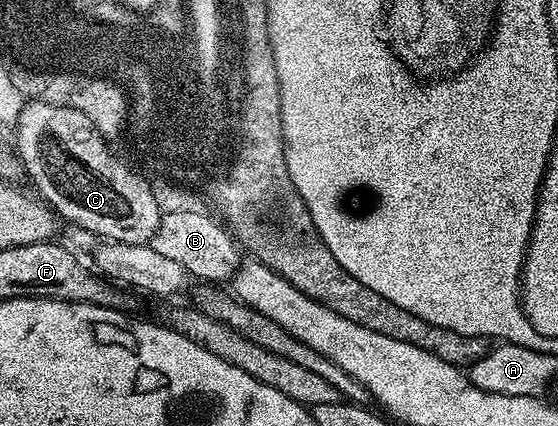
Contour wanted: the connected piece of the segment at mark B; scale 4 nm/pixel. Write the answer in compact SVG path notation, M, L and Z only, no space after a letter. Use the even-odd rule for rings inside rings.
M173 210L170 214L169 211L162 213L159 228L155 228L151 244L155 252L183 264L183 268L187 268L187 272L194 279L202 278L202 283L205 284L228 283L239 269L239 246L234 235L216 217L214 218L201 210Z

